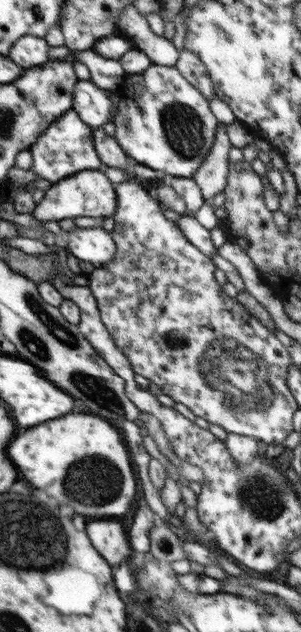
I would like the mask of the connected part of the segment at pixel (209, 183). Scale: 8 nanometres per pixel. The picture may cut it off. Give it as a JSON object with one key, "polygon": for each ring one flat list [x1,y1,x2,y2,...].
{"polygon":[[218,123,215,134,209,153,191,177,205,201,213,201,215,196,224,192,231,162,228,155,233,145,227,135,227,125]]}

